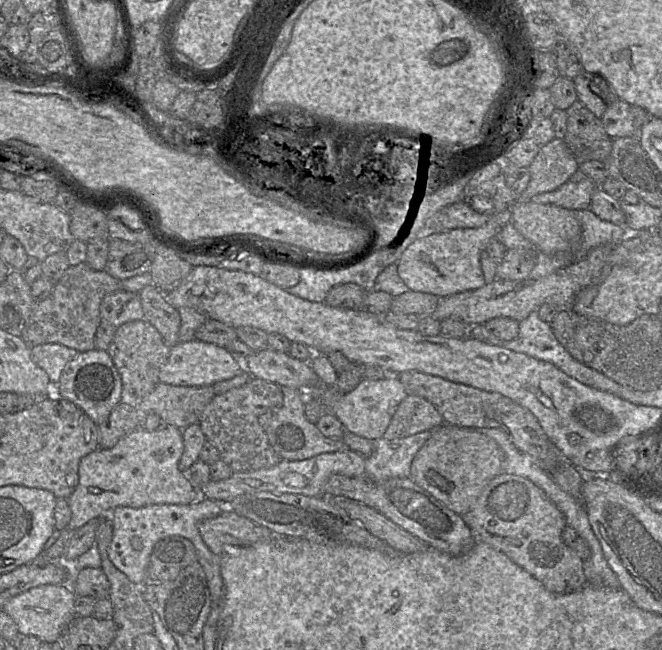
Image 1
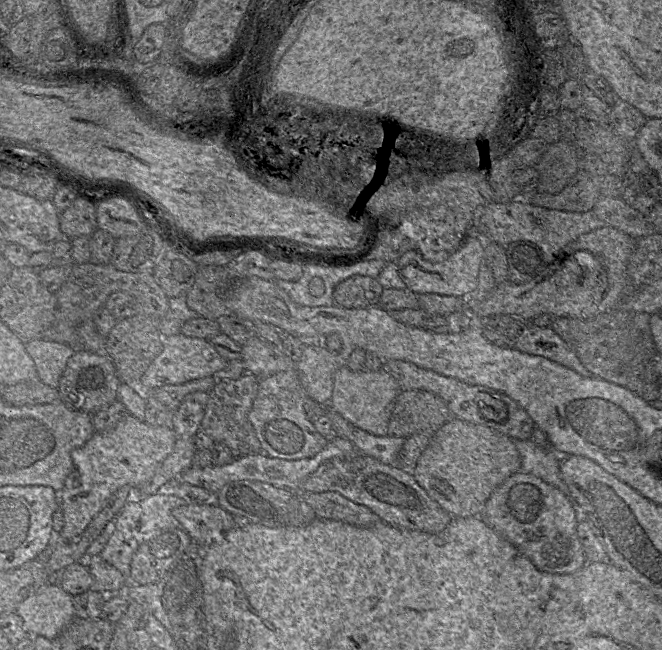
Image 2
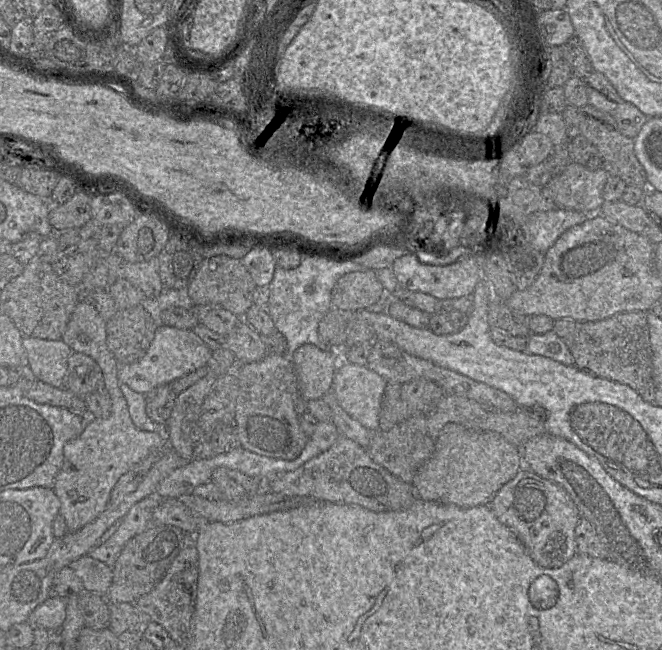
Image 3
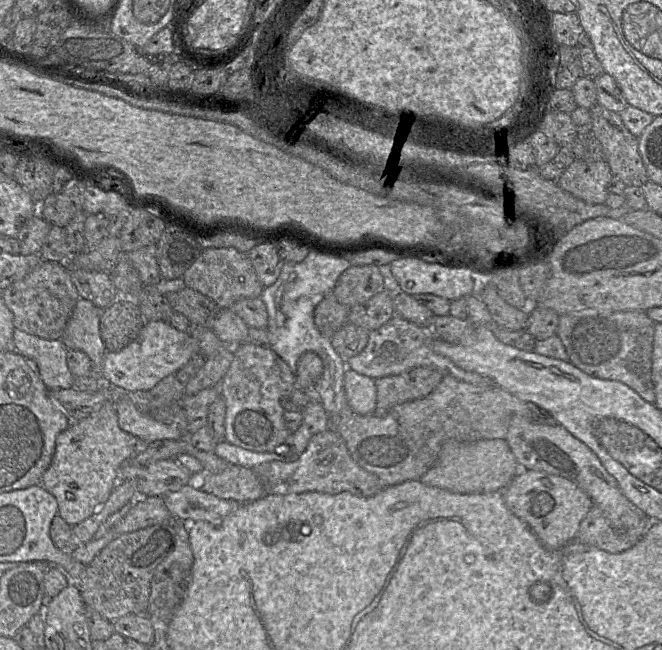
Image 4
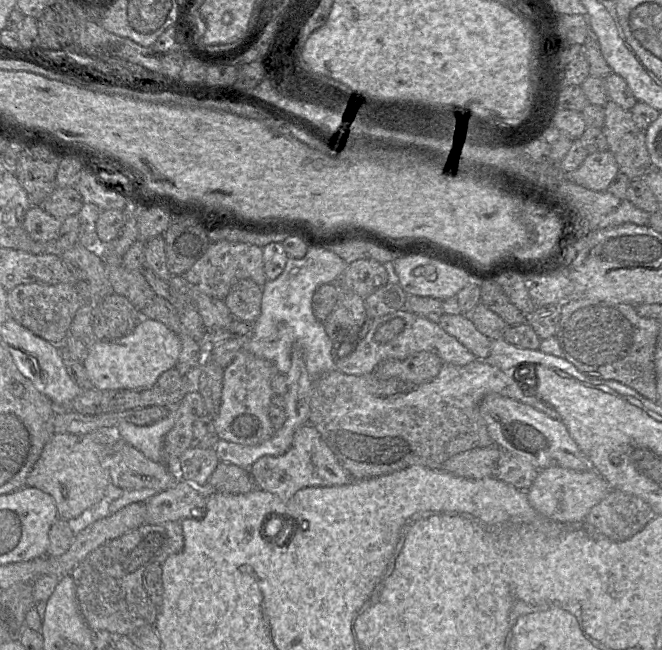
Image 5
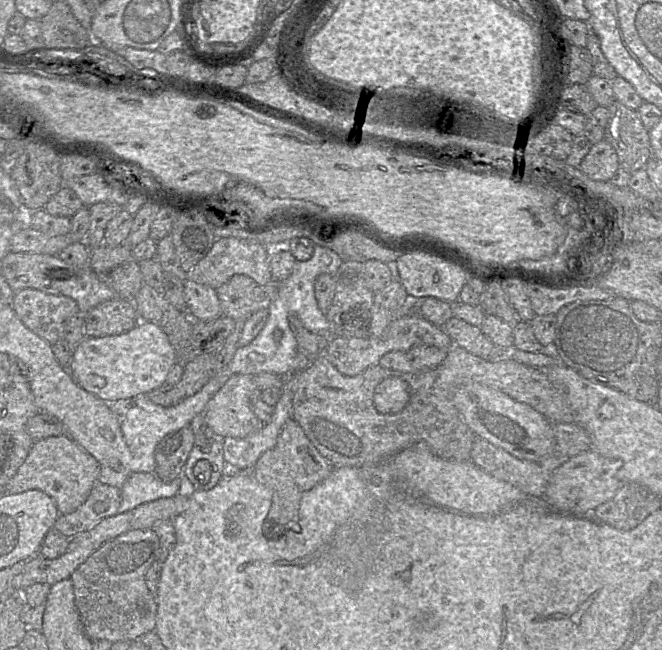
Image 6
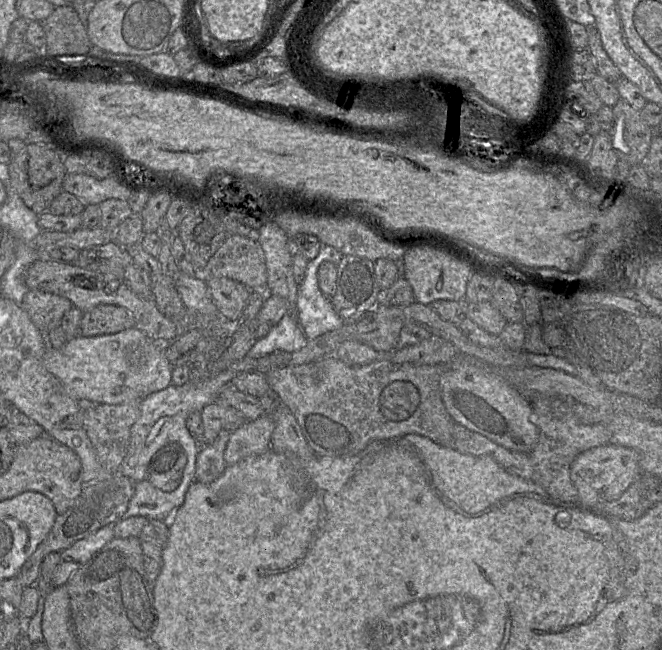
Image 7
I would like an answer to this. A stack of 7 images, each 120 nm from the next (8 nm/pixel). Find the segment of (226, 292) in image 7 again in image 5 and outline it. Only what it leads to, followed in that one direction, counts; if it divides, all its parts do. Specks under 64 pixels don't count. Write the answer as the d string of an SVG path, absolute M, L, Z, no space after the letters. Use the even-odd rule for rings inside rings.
M251 279L239 280L231 287L224 303L235 319L253 324L261 313L262 287Z

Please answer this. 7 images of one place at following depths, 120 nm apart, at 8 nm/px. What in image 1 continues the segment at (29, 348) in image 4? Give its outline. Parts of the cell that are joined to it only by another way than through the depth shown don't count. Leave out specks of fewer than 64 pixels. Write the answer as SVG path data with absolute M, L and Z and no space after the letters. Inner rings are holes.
M43 344L31 348L34 362L43 369L52 385L56 386L66 365L74 360L79 352L60 344Z

